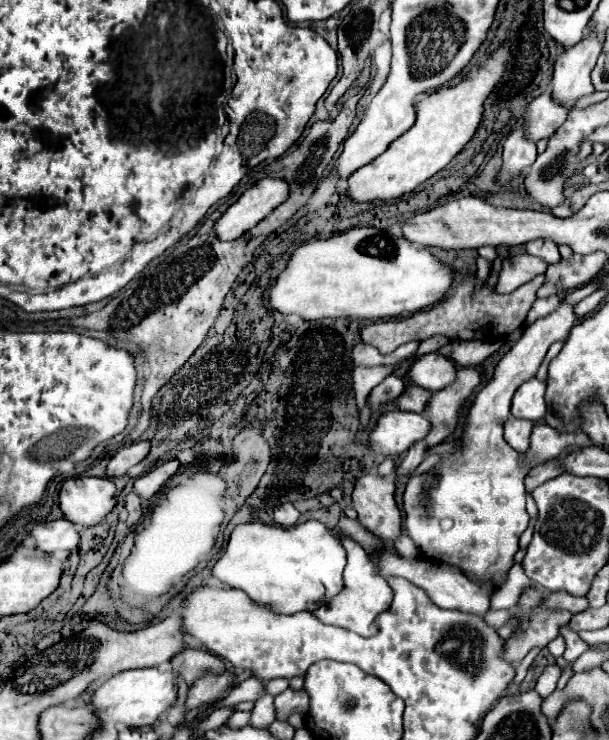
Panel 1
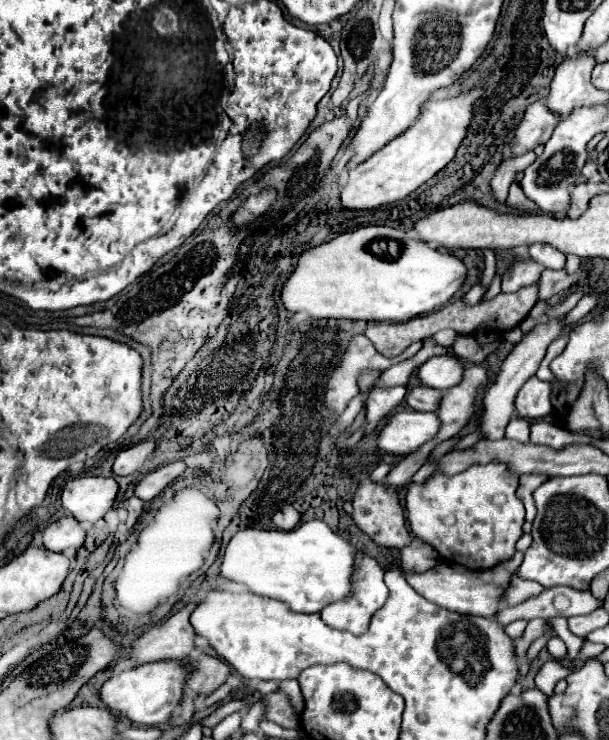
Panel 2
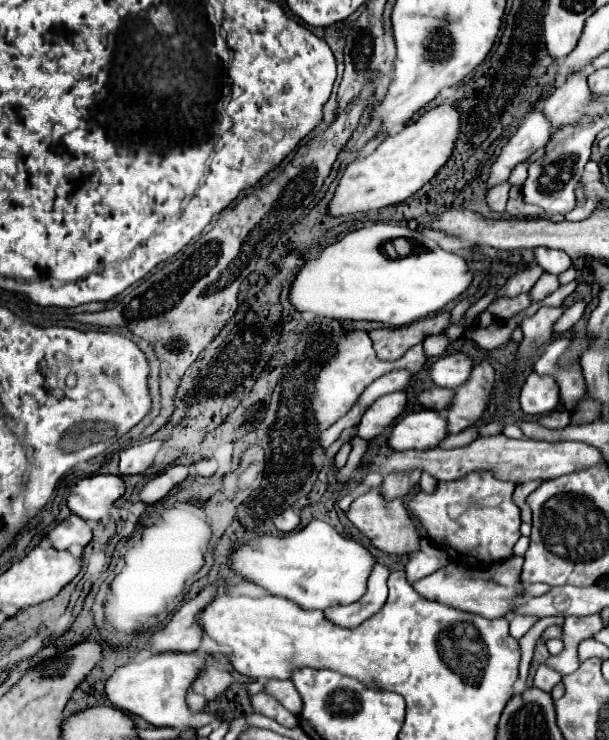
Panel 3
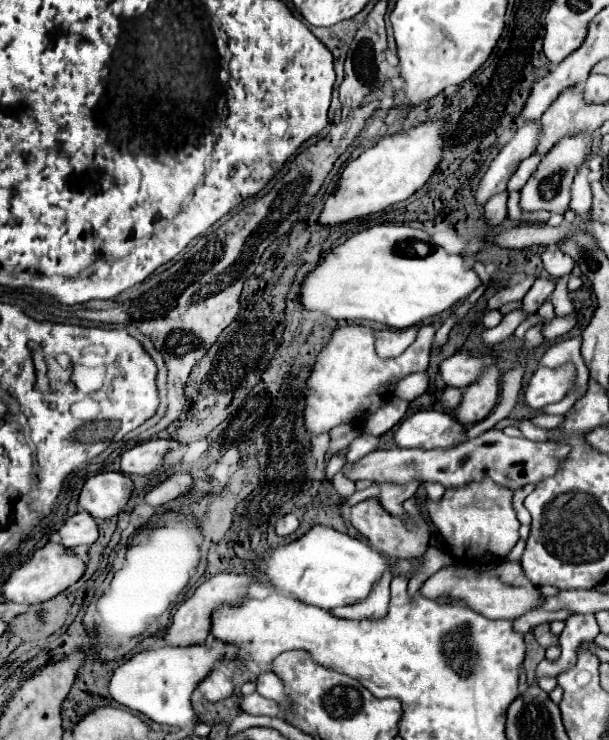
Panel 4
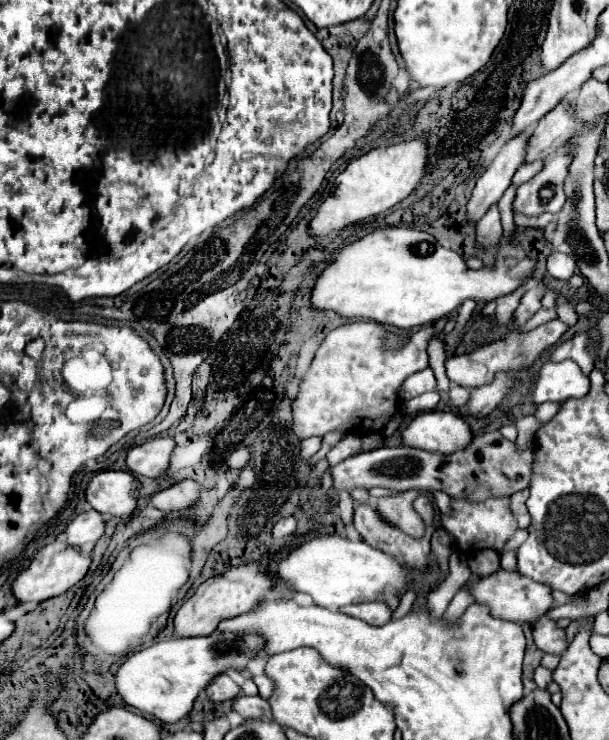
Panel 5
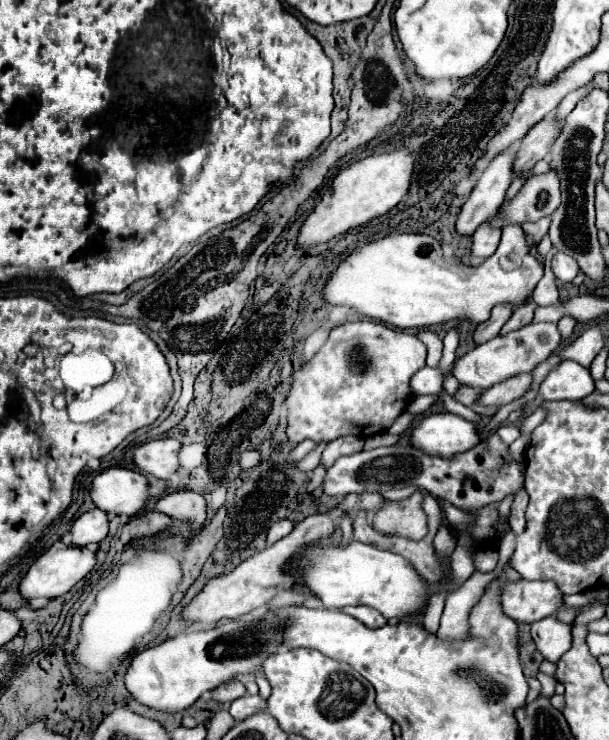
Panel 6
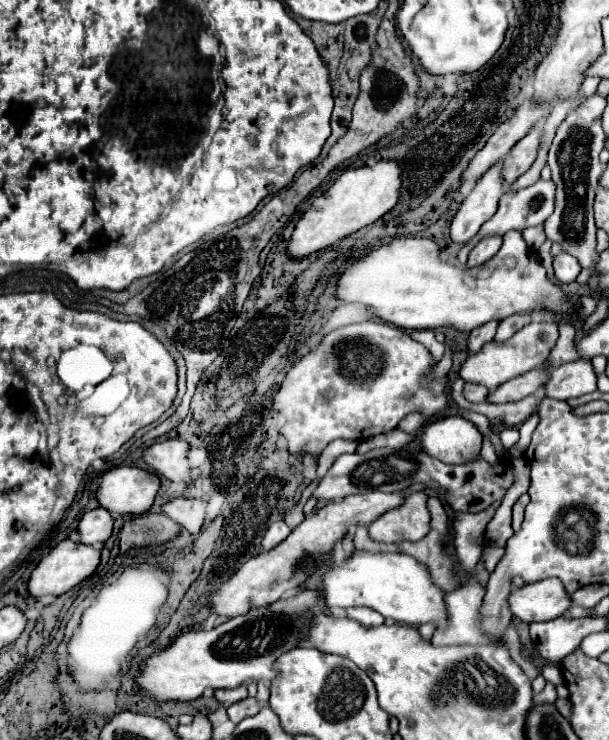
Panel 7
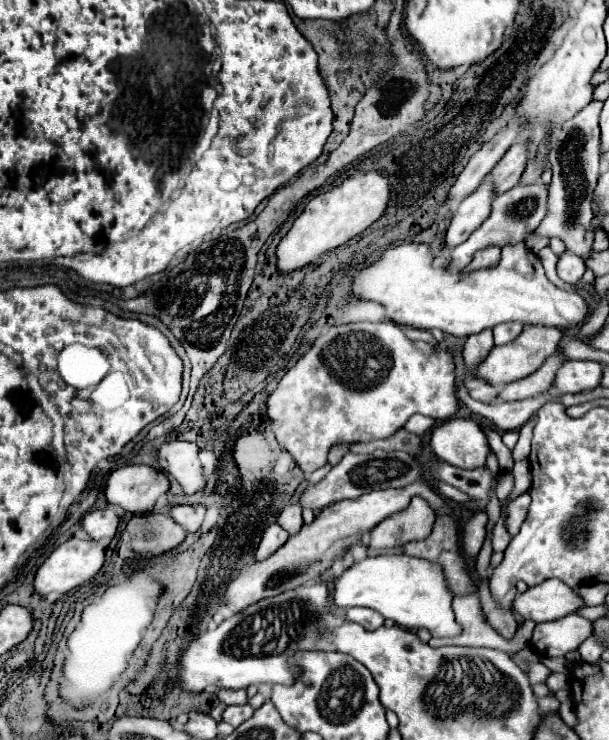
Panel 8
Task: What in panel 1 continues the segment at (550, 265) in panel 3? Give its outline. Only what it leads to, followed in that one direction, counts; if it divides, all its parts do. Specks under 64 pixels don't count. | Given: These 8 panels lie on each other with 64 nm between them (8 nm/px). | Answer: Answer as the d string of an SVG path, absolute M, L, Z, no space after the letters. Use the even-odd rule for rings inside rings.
M532 240L526 244L526 252L542 258L546 264L558 264L562 260L556 244L552 244L550 240Z

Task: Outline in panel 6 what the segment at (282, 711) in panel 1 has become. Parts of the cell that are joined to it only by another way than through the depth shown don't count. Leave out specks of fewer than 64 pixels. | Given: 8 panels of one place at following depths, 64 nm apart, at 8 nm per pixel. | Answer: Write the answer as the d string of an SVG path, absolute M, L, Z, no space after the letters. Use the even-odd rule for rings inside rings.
M248 694L234 700L230 706L230 714L234 720L244 720L260 710L266 710L266 700L262 700L260 696L248 696Z

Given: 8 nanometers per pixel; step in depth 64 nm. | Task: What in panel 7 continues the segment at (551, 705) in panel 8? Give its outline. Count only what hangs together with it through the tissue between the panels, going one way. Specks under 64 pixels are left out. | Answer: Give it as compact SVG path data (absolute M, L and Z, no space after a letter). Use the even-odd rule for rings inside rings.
M548 682L546 688L544 688L540 694L534 696L534 702L536 702L536 704L554 704L554 702L556 702L556 688Z

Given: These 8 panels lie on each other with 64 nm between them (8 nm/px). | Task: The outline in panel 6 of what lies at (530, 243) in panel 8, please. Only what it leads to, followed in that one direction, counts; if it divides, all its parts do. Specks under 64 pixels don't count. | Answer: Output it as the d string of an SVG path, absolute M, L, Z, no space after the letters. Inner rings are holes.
M542 218L542 220L534 222L534 224L530 224L530 222L522 224L522 230L524 230L526 236L530 238L530 242L540 244L540 240L542 240L542 238L546 236L546 232L548 232L548 224L550 224L550 218Z

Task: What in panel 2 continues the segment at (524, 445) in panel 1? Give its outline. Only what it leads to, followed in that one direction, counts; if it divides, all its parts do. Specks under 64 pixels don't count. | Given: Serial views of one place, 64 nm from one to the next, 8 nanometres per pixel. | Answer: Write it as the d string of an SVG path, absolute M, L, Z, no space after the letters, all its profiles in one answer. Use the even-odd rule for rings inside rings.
M514 416L514 418L508 422L508 426L506 426L506 438L526 442L526 440L530 438L530 422L524 420L524 418Z

